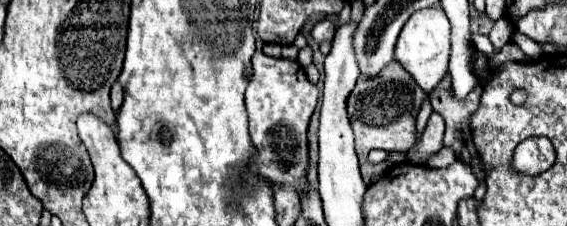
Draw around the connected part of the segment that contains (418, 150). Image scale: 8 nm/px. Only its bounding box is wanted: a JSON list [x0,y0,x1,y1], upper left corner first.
[407,113,445,163]

